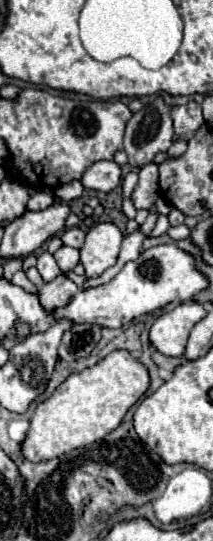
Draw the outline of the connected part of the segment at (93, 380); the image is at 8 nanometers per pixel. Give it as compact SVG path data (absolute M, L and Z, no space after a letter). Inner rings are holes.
M116 350L92 368L72 374L52 392L50 398L36 406L30 430L20 444L22 456L30 462L44 462L104 438L122 422L128 408L132 408L148 390L148 384L148 370L126 350Z

